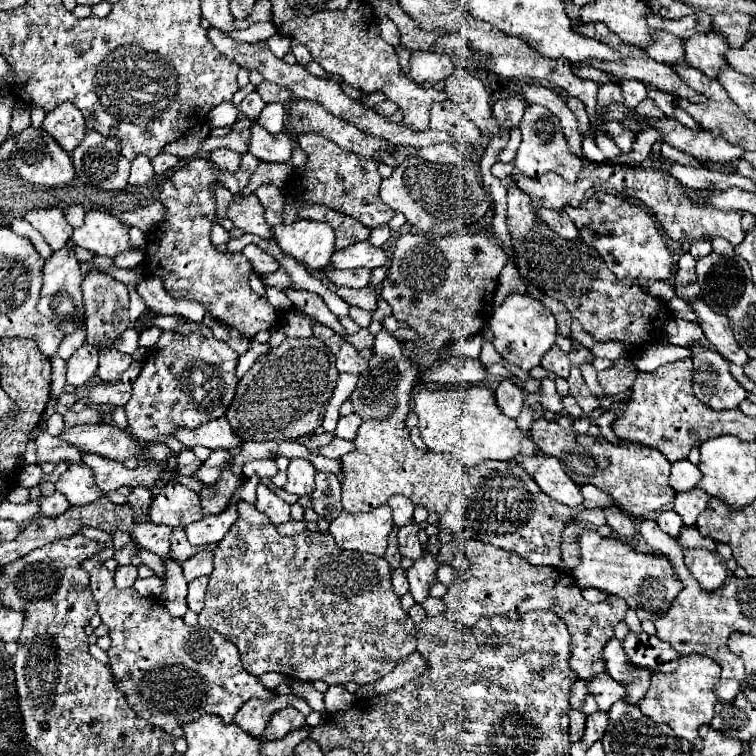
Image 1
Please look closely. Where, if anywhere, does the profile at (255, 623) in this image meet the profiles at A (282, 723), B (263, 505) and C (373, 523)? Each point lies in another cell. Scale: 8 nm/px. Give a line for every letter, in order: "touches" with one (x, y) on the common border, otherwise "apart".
A: apart
B: touches (265, 515)
C: touches (352, 550)

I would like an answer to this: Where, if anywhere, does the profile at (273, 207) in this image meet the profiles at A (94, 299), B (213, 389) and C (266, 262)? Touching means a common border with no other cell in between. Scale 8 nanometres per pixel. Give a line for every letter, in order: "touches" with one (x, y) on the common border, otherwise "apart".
A: apart
B: apart
C: apart

